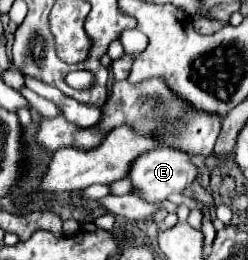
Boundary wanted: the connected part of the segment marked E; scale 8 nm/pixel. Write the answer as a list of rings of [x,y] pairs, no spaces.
[[[158,148],[154,152],[142,154],[138,160],[134,160],[128,178],[132,180],[136,192],[148,200],[148,202],[160,202],[166,200],[166,196],[178,192],[182,194],[198,176],[198,168],[192,164],[190,154],[182,152],[180,148]]]

